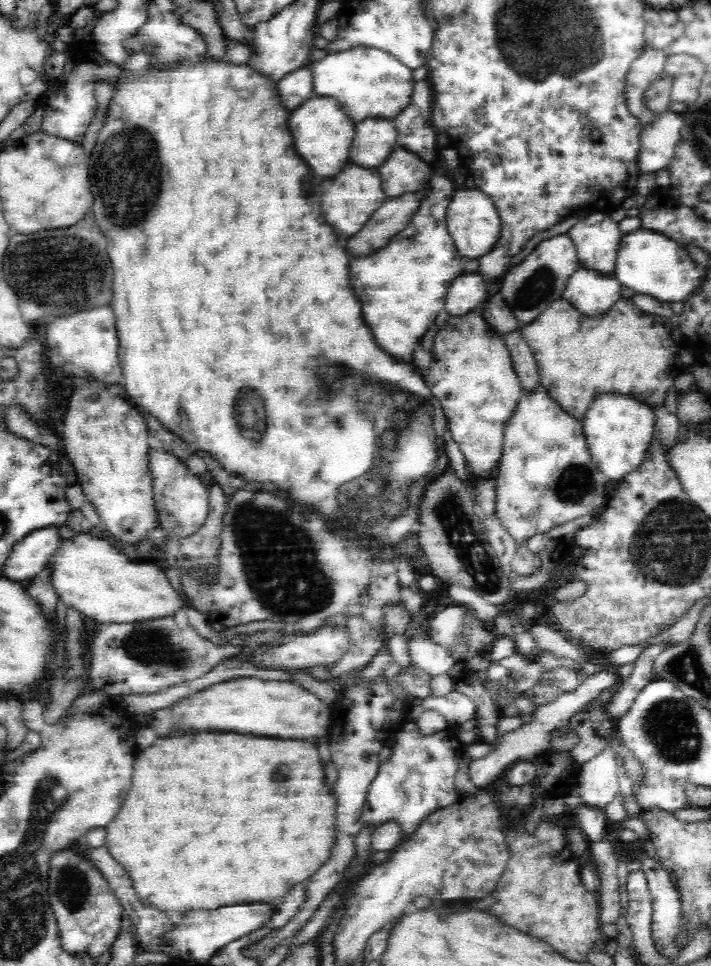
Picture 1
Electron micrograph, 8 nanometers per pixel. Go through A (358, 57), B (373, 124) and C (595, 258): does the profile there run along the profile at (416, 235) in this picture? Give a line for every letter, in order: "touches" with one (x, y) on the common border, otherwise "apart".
A: apart
B: apart
C: apart

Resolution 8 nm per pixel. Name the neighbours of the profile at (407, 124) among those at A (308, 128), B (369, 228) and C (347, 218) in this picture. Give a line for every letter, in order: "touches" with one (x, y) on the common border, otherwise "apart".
A: apart
B: apart
C: apart

